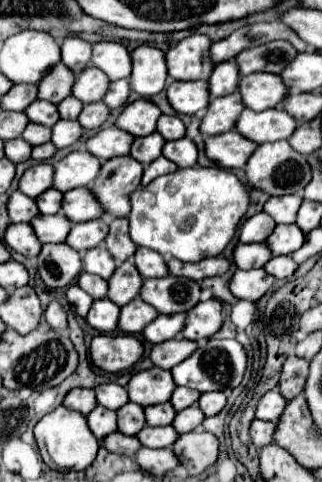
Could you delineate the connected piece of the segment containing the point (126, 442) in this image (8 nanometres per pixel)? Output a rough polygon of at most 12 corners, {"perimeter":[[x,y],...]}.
{"perimeter":[[113,432],[103,438],[109,452],[133,456],[141,448],[135,436]]}

